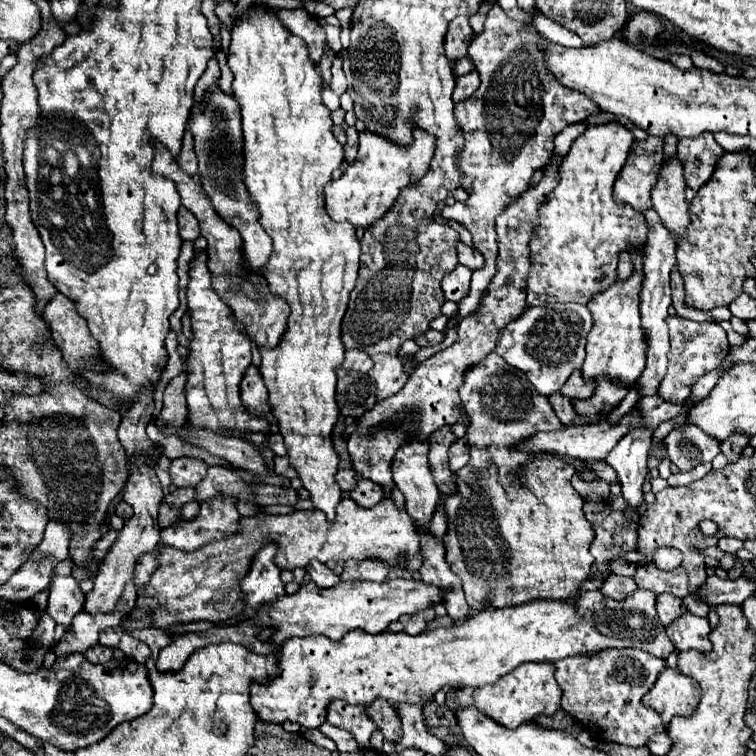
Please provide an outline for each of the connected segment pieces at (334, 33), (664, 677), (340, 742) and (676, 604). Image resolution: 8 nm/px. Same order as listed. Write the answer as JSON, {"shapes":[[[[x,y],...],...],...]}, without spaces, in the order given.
{"shapes":[[[[329,24],[324,25],[324,29],[326,32],[326,41],[334,51],[334,53],[338,53],[342,50],[342,44],[340,42],[340,27],[335,27]]],[[[664,668],[656,686],[642,698],[644,706],[656,710],[662,716],[664,726],[670,724],[674,716],[692,716],[698,702],[696,684],[680,674],[676,668]]],[[[326,722],[324,726],[320,726],[320,730],[336,742],[338,752],[348,752],[350,754],[350,752],[356,752],[358,750],[358,744],[356,744],[356,740],[354,740],[354,736],[350,732],[346,732],[342,728],[336,728],[330,722]]],[[[660,594],[656,598],[656,612],[658,612],[658,620],[662,626],[672,624],[676,618],[686,614],[686,606],[680,598],[670,596],[670,594]]]]}

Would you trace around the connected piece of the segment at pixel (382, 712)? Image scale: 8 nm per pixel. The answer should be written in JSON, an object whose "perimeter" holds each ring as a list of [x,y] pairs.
{"perimeter":[[[374,702],[370,708],[366,708],[366,714],[378,726],[378,730],[384,734],[386,740],[398,742],[402,738],[400,718],[398,718],[398,712],[394,710],[394,706],[388,706],[386,702]]]}

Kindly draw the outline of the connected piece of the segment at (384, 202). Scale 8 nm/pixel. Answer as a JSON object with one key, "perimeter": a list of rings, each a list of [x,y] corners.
{"perimeter":[[[416,124],[412,126],[412,138],[414,140],[410,144],[396,144],[382,138],[380,134],[362,130],[356,160],[338,180],[332,180],[324,186],[326,212],[330,214],[330,218],[336,222],[350,222],[364,228],[368,228],[374,220],[382,218],[388,206],[392,206],[392,202],[396,200],[398,192],[424,176],[432,162],[436,138],[418,128]]]}

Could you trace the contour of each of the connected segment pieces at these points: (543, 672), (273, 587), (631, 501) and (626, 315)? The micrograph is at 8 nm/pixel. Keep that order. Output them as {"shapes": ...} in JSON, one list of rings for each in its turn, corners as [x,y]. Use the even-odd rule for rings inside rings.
{"shapes":[[[[526,662],[516,666],[512,674],[506,674],[500,678],[500,682],[494,682],[492,686],[482,686],[480,690],[452,690],[446,694],[446,706],[452,712],[458,712],[462,708],[478,708],[482,714],[492,718],[494,722],[506,726],[506,728],[518,728],[526,722],[532,722],[538,714],[552,716],[560,708],[560,696],[562,690],[558,682],[554,680],[554,664],[549,662]]],[[[270,542],[260,548],[260,552],[252,558],[252,564],[244,578],[240,578],[238,586],[244,596],[244,602],[248,606],[260,606],[270,604],[270,600],[276,600],[278,596],[284,596],[284,582],[280,578],[280,568],[274,564],[274,554],[278,544]]],[[[650,428],[630,430],[606,456],[606,462],[618,474],[622,496],[626,498],[630,508],[638,508],[644,502],[642,484],[648,474],[648,438],[652,438]]],[[[634,274],[626,282],[612,284],[588,302],[594,326],[586,342],[586,360],[582,366],[584,382],[596,380],[596,376],[608,376],[614,386],[630,388],[640,378],[646,366],[644,334],[640,334],[640,288],[642,274]]]]}

